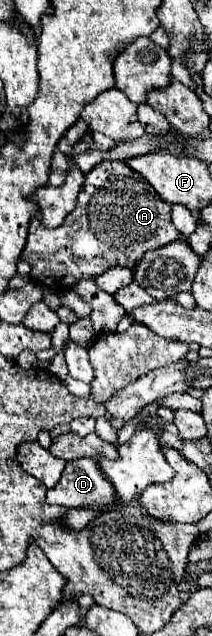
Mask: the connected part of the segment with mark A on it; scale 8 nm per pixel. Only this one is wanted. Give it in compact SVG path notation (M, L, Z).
M104 161L86 175L78 205L60 227L42 227L38 215L32 217L22 257L32 265L34 281L52 289L70 289L80 279L100 275L114 265L132 269L144 251L168 245L178 237L180 233L170 221L170 205L154 187L124 161Z

